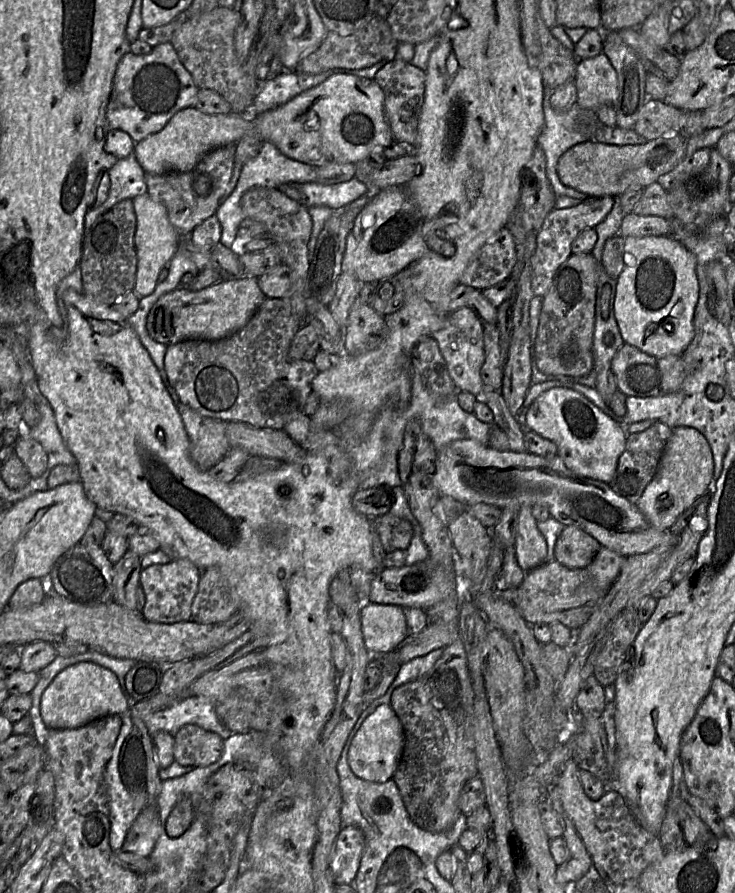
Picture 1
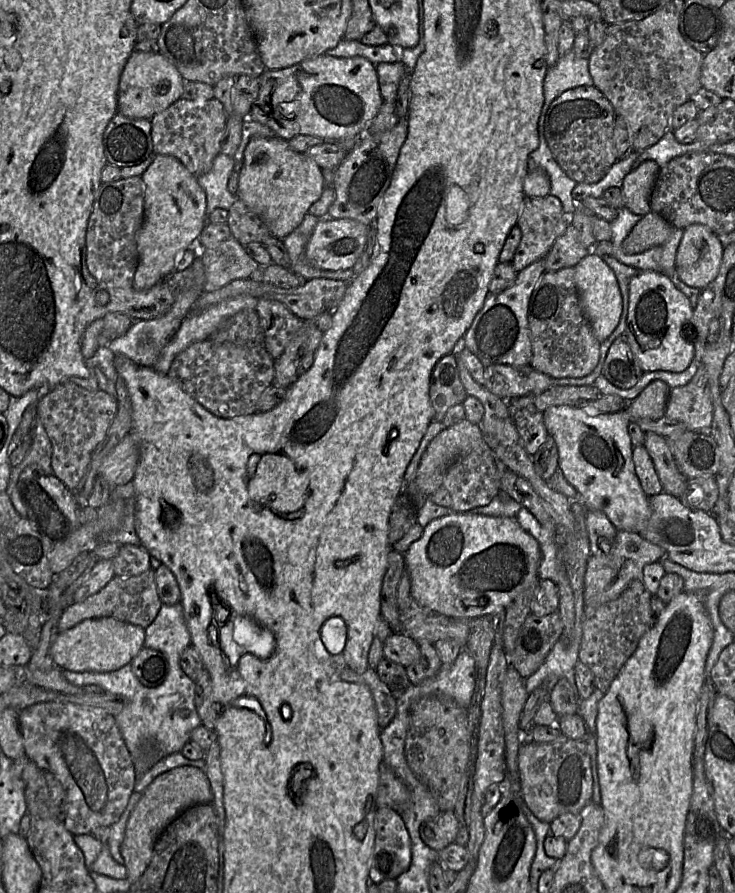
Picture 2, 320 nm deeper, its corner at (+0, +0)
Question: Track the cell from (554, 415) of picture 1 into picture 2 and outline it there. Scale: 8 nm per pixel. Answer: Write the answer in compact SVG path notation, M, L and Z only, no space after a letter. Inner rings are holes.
M652 381L625 410L617 413L588 412L566 405L543 411L544 424L557 444L559 468L565 478L578 491L586 509L603 512L618 531L640 533L652 514L649 497L635 472L628 426L631 421L663 417L670 390L664 381Z

